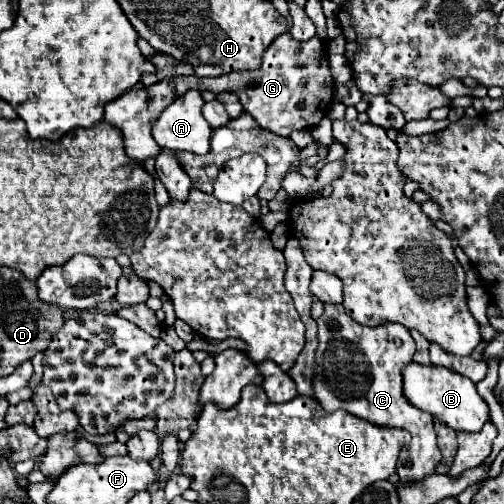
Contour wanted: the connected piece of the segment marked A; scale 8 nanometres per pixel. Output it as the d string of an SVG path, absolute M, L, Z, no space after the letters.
M187 90L181 98L175 98L157 118L153 126L153 138L161 148L171 150L189 150L193 154L205 154L209 152L209 138L211 138L211 126L201 114L205 100L201 98L199 90Z

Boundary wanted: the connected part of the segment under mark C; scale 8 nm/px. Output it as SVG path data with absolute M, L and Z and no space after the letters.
M323 304L323 314L317 320L319 346L317 346L317 374L315 374L315 398L329 412L347 410L359 418L365 418L379 426L399 426L413 434L409 446L401 448L397 460L397 474L401 482L419 482L429 474L435 474L435 466L441 460L437 448L433 416L407 402L403 394L401 370L413 360L415 340L403 324L383 322L379 326L363 326L355 322L343 308L343 304Z

